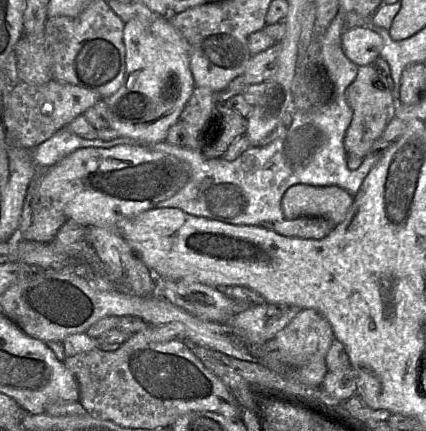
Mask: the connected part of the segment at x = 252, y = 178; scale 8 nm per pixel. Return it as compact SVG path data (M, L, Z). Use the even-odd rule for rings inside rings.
M338 74L338 78L335 79L331 77L333 84L334 84L334 96L332 100L326 104L325 106L322 107L313 107L308 110L294 110L293 117L292 117L292 122L290 126L287 128L285 133L275 140L263 144L263 145L258 145L258 146L250 146L242 155L240 155L236 160L234 161L226 161L222 157L219 158L205 158L202 153L197 150L197 149L191 149L183 146L183 148L179 147L173 147L173 151L171 151L171 154L175 155L177 158L187 162L190 166L191 169L191 175L188 180L188 182L181 188L179 189L174 195L172 195L170 198L161 201L158 203L156 208L177 208L180 209L190 215L198 216L198 217L204 217L212 220L218 220L222 221L225 223L233 224L233 225L256 225L256 226L263 226L264 223L268 222L277 222L277 221L282 221L285 219L281 202L282 198L284 196L284 193L287 191L289 187L295 184L308 184L308 185L313 185L313 186L331 186L331 185L336 185L340 186L341 188L345 189L348 193L351 195L355 195L365 177L368 175L370 170L373 168L373 166L377 163L379 160L379 157L381 154L367 154L363 158L363 162L360 165L360 167L356 170L350 170L347 166L347 153L345 150L344 146L344 141L343 141L343 135L344 132L349 124L350 118L351 118L351 113L352 109L350 109L347 105L347 100L346 100L346 92L343 90L343 81L341 77Z

